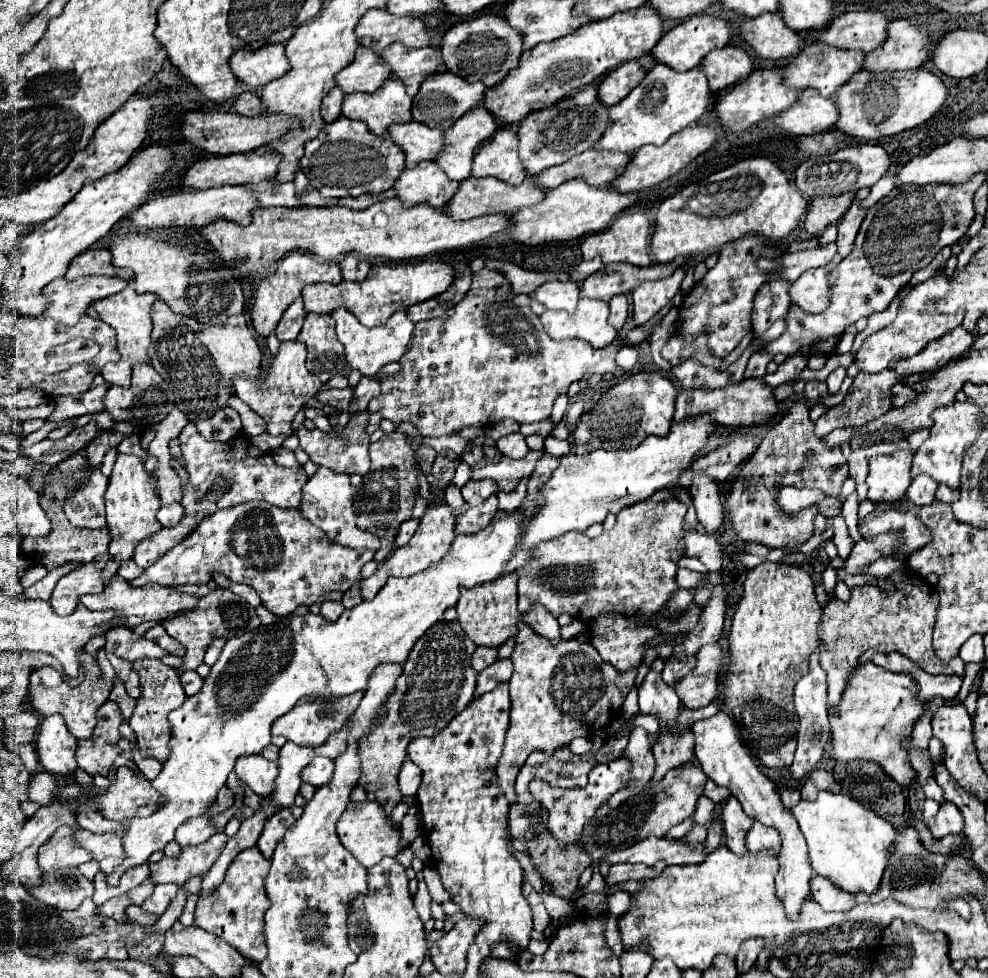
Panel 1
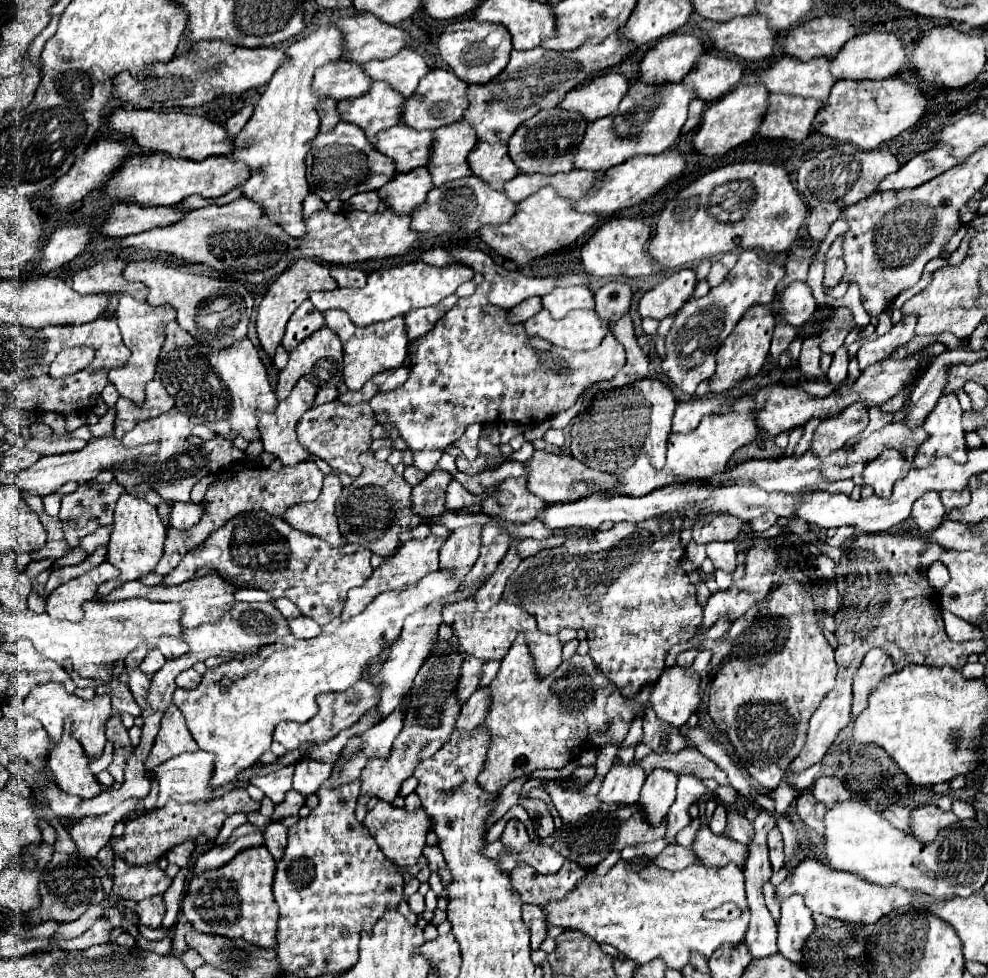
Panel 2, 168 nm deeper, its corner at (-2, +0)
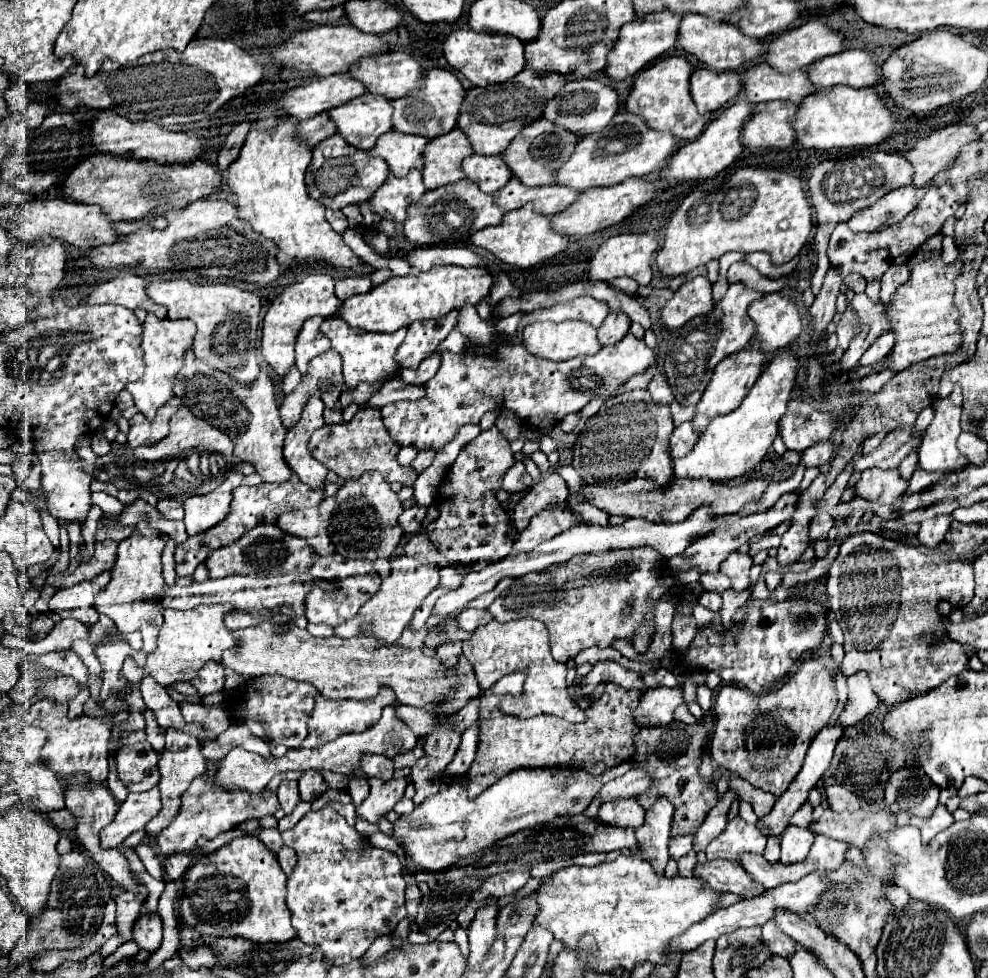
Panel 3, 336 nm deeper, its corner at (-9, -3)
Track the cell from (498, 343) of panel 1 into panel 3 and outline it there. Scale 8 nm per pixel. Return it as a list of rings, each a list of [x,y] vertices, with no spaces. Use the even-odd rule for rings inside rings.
[[[625,334],[623,340],[619,340],[613,346],[603,346],[595,356],[577,356],[571,360],[547,360],[531,354],[523,344],[511,344],[505,342],[503,336],[497,336],[493,342],[483,346],[469,346],[461,354],[443,352],[441,354],[441,366],[437,374],[423,384],[425,396],[419,400],[403,400],[393,402],[381,408],[385,428],[389,436],[399,446],[415,446],[419,452],[433,448],[439,452],[447,442],[451,442],[459,428],[465,424],[479,424],[481,416],[489,410],[509,408],[515,412],[525,424],[535,428],[553,428],[557,426],[567,414],[581,412],[581,408],[595,396],[611,396],[619,384],[623,384],[627,378],[641,374],[647,370],[647,366],[655,360],[655,350],[647,348],[643,340],[637,340],[633,334]]]

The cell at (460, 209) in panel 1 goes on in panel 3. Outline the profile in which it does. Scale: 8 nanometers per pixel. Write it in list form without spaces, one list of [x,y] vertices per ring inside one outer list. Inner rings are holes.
[[[459,180],[435,190],[429,190],[419,204],[407,208],[407,220],[403,224],[405,236],[419,246],[463,246],[469,236],[485,226],[499,226],[503,222],[505,210],[495,204],[491,194],[479,190],[479,184],[471,180]]]

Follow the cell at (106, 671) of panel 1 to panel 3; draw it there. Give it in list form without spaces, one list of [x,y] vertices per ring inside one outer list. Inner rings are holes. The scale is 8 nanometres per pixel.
[[[83,688],[83,690],[71,700],[71,704],[69,704],[69,716],[71,716],[71,718],[73,718],[73,716],[79,716],[79,714],[83,712],[83,706],[85,706],[87,700],[89,700],[89,690]]]

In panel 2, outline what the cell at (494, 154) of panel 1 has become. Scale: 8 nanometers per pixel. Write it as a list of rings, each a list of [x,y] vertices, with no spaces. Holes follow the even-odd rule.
[[[478,143],[468,155],[468,165],[476,177],[500,191],[518,173],[508,157],[506,143]]]

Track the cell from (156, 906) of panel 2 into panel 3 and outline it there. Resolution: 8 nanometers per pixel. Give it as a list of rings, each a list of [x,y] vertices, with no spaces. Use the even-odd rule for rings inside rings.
[[[151,912],[151,914],[143,914],[133,928],[133,938],[137,942],[139,948],[155,952],[161,946],[161,938],[163,938],[163,930],[161,930],[161,916],[159,912]]]

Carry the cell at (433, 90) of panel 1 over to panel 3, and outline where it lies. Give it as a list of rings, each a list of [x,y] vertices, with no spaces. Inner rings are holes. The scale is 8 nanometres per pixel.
[[[443,68],[427,72],[427,84],[415,96],[403,96],[403,100],[393,100],[393,128],[403,134],[419,134],[425,138],[437,138],[451,132],[457,126],[459,108],[465,98],[465,88],[459,78]]]

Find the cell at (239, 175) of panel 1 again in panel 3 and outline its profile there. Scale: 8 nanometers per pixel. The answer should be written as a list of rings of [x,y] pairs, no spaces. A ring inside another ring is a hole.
[[[95,154],[71,170],[63,190],[75,202],[101,206],[107,216],[117,222],[139,220],[151,214],[151,210],[167,212],[171,208],[187,208],[195,200],[219,190],[219,184],[219,168],[205,160],[195,160],[191,164],[157,164],[153,160],[127,160],[123,156]]]

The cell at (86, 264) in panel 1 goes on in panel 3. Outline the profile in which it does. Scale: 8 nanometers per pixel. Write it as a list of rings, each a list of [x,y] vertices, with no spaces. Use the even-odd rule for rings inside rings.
[[[121,272],[117,278],[101,282],[95,286],[95,290],[89,294],[89,304],[121,304],[127,308],[143,308],[147,312],[153,312],[155,316],[165,318],[167,310],[165,306],[155,304],[145,294],[145,280],[135,276],[133,272]]]

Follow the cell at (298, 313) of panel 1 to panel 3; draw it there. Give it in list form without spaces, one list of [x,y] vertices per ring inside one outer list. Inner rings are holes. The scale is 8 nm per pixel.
[[[313,316],[311,320],[305,320],[297,342],[295,342],[295,366],[299,368],[299,372],[303,374],[307,370],[307,364],[311,358],[315,358],[319,352],[329,350],[331,342],[329,338],[321,332],[321,316]]]

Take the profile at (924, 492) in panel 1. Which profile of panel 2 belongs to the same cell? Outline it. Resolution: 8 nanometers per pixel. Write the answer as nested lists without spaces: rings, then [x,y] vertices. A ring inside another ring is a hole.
[[[930,491],[924,497],[920,497],[912,507],[912,519],[922,533],[940,527],[944,521],[944,515],[946,515],[946,509],[936,491]]]

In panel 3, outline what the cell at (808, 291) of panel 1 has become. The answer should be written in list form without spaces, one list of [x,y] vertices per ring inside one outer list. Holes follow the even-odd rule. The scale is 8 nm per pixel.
[[[783,292],[765,294],[761,300],[753,302],[749,316],[757,324],[755,338],[759,338],[765,352],[789,346],[799,338],[803,330],[797,302]]]

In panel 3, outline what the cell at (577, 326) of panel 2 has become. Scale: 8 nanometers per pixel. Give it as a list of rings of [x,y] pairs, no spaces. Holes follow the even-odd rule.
[[[565,320],[561,324],[533,322],[523,330],[523,344],[531,354],[549,360],[569,360],[581,354],[597,354],[601,350],[601,344],[597,340],[597,328],[583,320]]]

